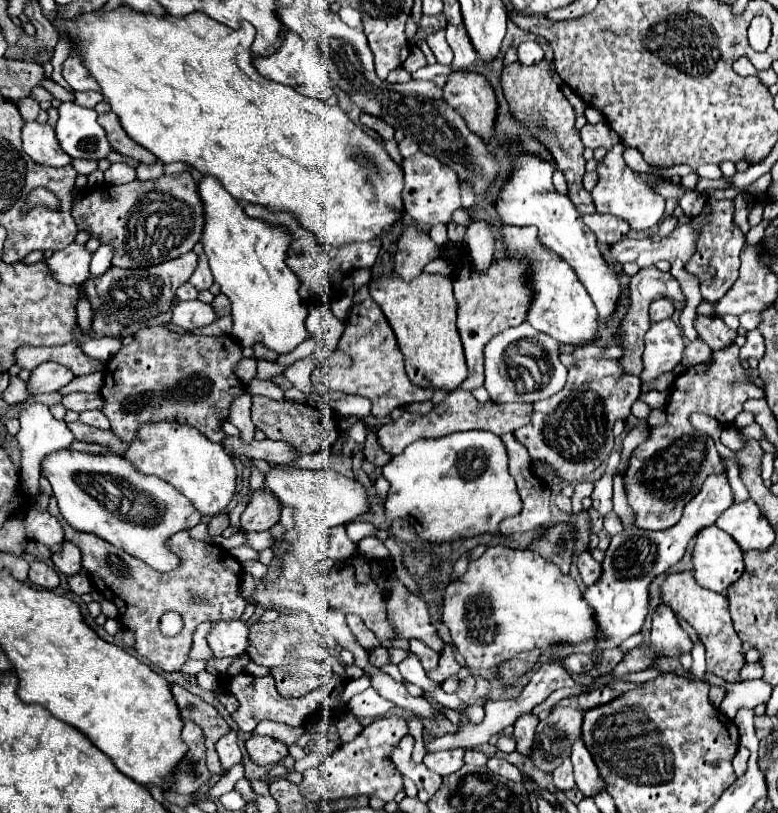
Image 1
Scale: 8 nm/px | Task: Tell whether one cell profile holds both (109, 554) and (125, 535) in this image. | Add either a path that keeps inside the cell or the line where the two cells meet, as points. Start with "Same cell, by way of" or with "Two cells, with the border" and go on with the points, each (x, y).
Two cells, with the border (67, 520), (73, 529), (98, 535), (105, 539), (105, 541), (110, 541), (119, 549), (126, 551), (129, 555), (142, 559), (153, 569), (166, 572)

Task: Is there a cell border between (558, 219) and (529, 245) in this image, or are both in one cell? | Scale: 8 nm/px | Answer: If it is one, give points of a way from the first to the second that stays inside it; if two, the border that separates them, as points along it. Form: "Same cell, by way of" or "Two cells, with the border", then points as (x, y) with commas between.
Two cells, with the border (499, 223), (519, 227), (536, 227), (538, 229), (539, 241), (542, 241), (543, 245), (546, 245), (549, 249), (553, 249), (568, 264)

